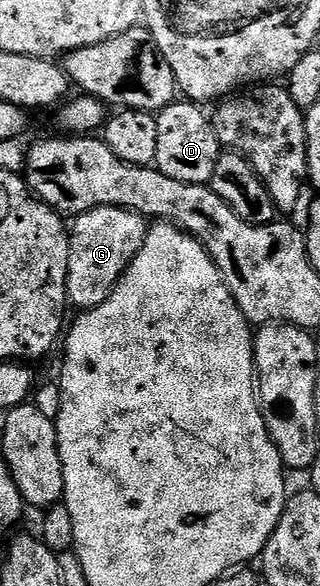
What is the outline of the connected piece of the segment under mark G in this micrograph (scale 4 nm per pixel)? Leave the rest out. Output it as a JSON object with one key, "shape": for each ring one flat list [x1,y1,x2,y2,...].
{"shape":[[98,207,74,216,69,227,71,256,67,274,67,297,72,308,79,307,80,312,92,311,111,296,125,269,141,249,148,226,144,216,125,207]]}

